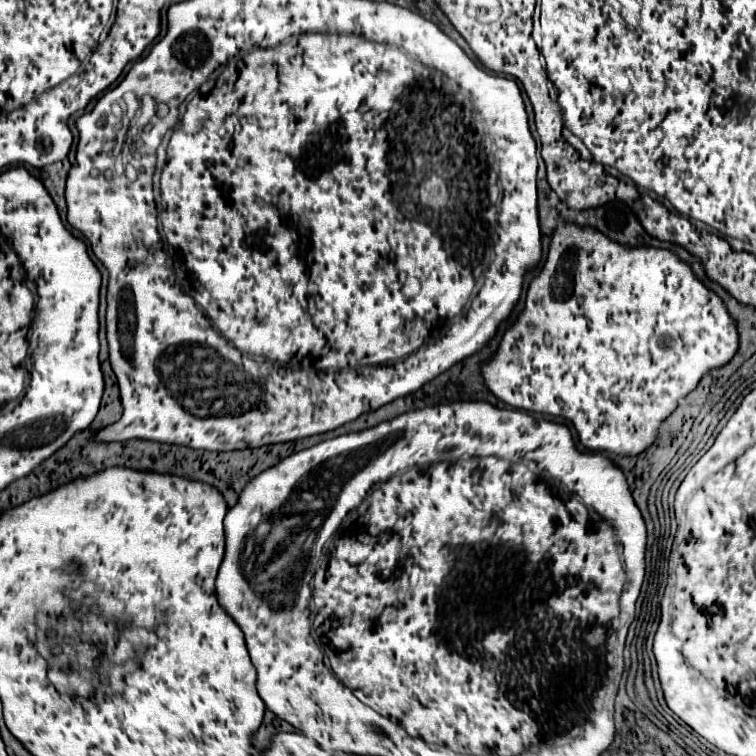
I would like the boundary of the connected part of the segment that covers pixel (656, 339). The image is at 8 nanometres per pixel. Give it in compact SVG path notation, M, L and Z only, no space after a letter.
M563 223L553 233L549 257L547 257L541 273L531 281L531 285L527 289L527 307L523 309L519 319L505 331L503 341L499 345L499 351L493 355L491 361L487 361L481 367L481 373L483 373L485 385L489 387L489 391L495 393L505 403L509 403L517 409L523 409L523 411L545 413L545 415L553 415L553 417L561 417L561 419L571 421L571 425L579 433L581 443L587 449L611 451L615 455L637 455L653 443L661 421L667 419L671 415L671 411L675 411L679 399L685 397L689 391L693 391L695 385L699 383L699 379L709 369L725 365L731 359L731 355L735 355L737 345L739 345L737 327L735 327L731 315L727 313L723 301L713 291L709 291L693 275L693 271L685 263L679 261L677 255L669 253L667 249L653 249L653 247L627 249L615 241L609 241L597 229Z

